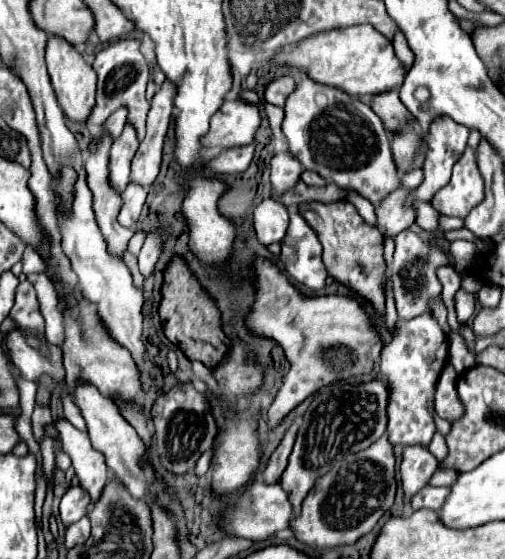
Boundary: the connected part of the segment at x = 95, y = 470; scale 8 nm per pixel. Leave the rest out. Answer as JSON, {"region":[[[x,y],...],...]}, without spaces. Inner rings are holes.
{"region":[[[67,420],[57,422],[57,428],[59,428],[63,452],[69,454],[69,458],[73,460],[73,468],[79,478],[79,484],[91,496],[91,504],[89,504],[89,512],[91,512],[93,504],[101,498],[101,492],[109,480],[105,456],[91,446],[87,432],[79,432]]]}

